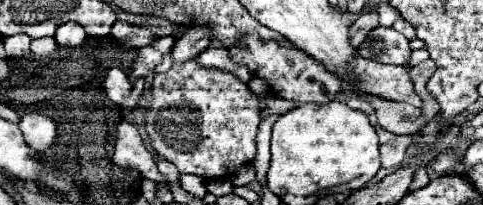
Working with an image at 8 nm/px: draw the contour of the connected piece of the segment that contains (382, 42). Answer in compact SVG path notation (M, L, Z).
M378 26L370 30L366 40L356 50L362 58L378 60L382 64L406 64L410 58L410 42L406 36L396 32L394 28Z

